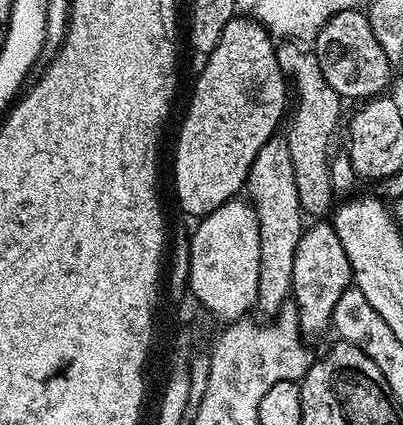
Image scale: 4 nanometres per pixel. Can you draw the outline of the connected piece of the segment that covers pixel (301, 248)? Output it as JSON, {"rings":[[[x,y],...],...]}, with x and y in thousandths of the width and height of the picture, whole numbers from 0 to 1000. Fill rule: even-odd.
{"rings":[[[814,520],[777,525],[784,527],[772,527],[742,562],[730,605],[730,645],[722,652],[722,696],[742,736],[744,781],[764,798],[794,791],[809,774],[816,776],[829,720],[878,661],[873,626],[826,527]]]}

